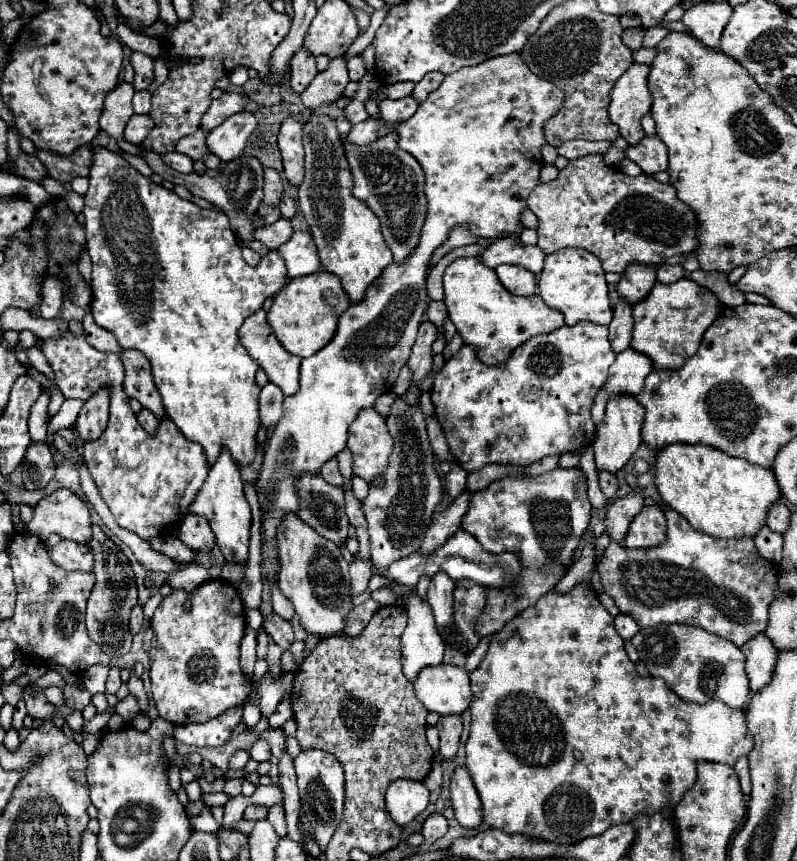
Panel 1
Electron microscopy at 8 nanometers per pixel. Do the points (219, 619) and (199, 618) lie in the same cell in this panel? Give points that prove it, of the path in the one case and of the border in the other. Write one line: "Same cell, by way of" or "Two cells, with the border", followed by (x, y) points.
Same cell, by way of (223, 615)

